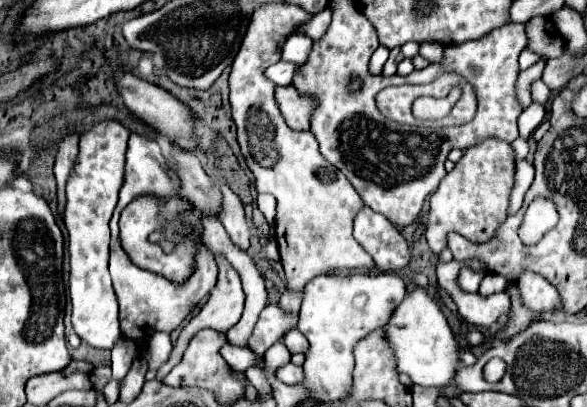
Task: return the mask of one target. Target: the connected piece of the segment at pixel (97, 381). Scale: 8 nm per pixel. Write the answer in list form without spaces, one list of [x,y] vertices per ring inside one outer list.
[[[100,366],[93,369],[90,373],[90,379],[93,384],[93,387],[97,390],[102,390],[105,385],[111,379],[111,368]]]

